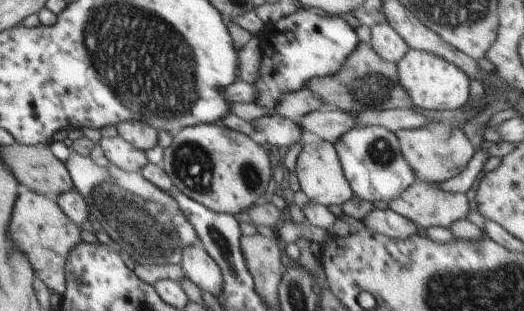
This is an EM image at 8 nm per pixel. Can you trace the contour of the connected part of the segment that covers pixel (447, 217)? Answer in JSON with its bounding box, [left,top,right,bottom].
[389,181,470,229]

